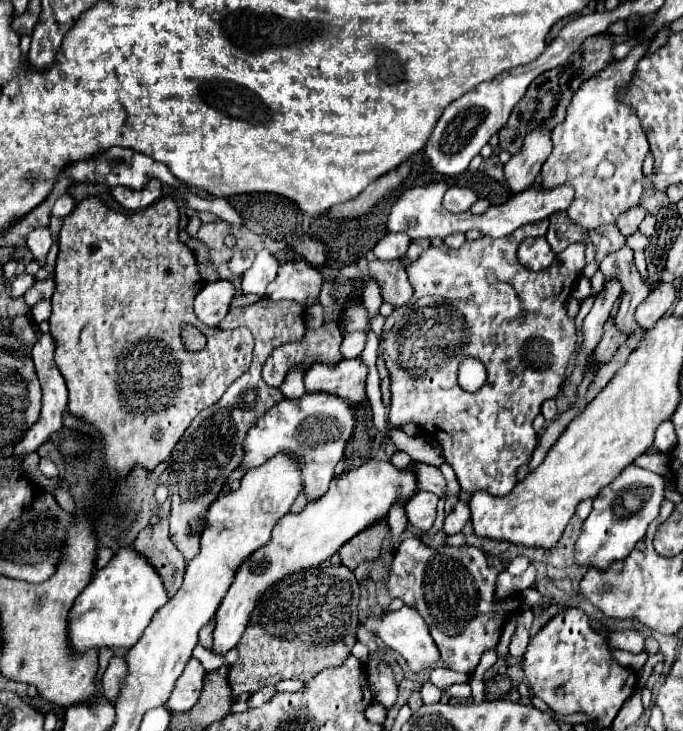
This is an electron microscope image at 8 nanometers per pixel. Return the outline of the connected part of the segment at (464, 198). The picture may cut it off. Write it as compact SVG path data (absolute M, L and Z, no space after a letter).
M452 186L448 188L448 192L444 194L444 200L442 200L442 206L448 210L448 212L466 212L470 210L470 206L478 200L478 196L470 190L470 188L460 188L460 186Z

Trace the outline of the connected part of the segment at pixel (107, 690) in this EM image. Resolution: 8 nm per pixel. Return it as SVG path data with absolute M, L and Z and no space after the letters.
M112 656L108 666L106 666L106 672L102 674L102 692L106 694L106 698L112 706L118 700L118 694L122 690L122 682L126 678L126 672L128 672L126 660L120 658L120 656Z

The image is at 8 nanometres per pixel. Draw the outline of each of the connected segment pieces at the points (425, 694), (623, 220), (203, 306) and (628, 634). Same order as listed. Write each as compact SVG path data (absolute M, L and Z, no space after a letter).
M426 682L426 684L422 686L420 694L422 694L424 704L434 704L434 702L438 702L438 700L442 698L442 690L440 690L440 688L436 688L432 682Z
M636 206L628 212L624 212L622 216L618 216L616 226L620 228L620 232L624 232L624 236L632 236L634 232L638 232L638 226L644 220L644 216L646 216L646 210L642 206Z
M216 280L204 284L194 300L194 312L198 320L202 320L206 326L218 326L230 310L234 292L236 288L230 280Z
M620 630L620 632L614 632L612 634L612 646L614 648L620 648L620 650L626 650L626 652L632 652L632 654L640 654L640 652L646 652L644 650L644 638L638 630Z

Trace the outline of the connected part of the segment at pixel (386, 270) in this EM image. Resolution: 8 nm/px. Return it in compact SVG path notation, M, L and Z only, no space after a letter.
M374 260L374 262L370 262L368 276L378 280L384 300L392 302L394 306L404 306L410 300L412 286L408 282L404 266L398 260L392 260L392 262Z

